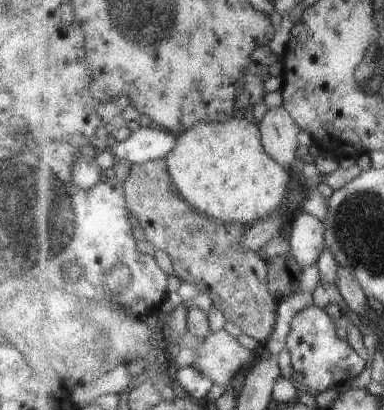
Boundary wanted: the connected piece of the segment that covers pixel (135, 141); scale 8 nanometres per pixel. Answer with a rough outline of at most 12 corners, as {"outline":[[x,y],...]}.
{"outline":[[157,125],[110,149],[116,161],[148,164],[168,157],[181,135]]}

